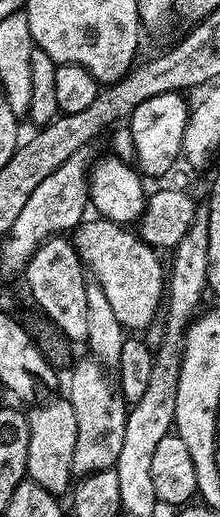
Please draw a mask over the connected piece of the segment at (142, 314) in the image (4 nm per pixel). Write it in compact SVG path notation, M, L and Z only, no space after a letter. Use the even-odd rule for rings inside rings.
M91 217L80 223L73 232L73 242L75 252L90 278L101 285L109 305L113 305L113 314L117 316L117 321L121 321L128 332L143 333L139 331L145 330L154 321L158 311L160 314L161 304L165 299L165 263L164 260L163 263L159 260L160 252L150 247L134 230L102 217Z

